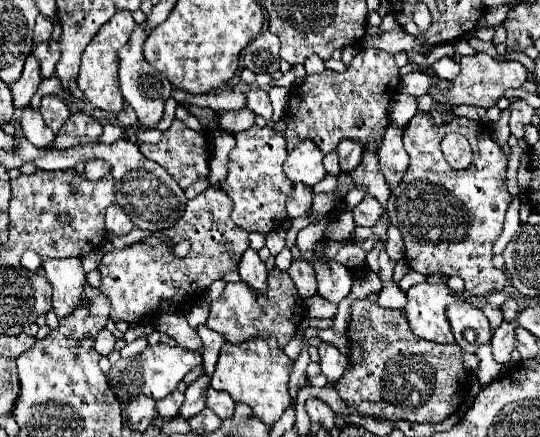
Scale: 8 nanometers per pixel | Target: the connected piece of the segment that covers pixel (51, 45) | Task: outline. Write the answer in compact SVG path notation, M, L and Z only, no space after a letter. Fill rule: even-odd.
M45 40L45 42L35 46L33 56L41 62L41 76L43 78L53 76L55 64L59 60L59 54L61 54L61 50L59 50L59 44L55 40Z

